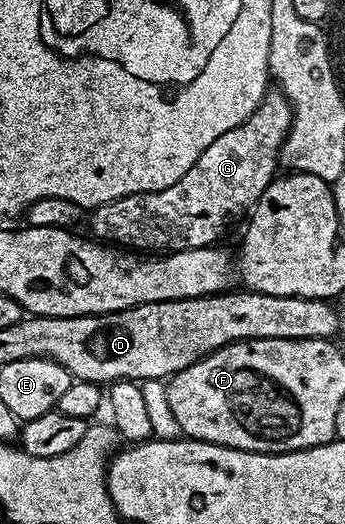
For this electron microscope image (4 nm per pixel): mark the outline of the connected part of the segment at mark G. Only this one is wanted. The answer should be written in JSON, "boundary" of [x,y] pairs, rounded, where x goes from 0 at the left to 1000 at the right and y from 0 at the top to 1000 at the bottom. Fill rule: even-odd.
{"boundary":[[[812,172],[774,174],[771,185],[742,202],[736,216],[707,233],[696,233],[696,240],[638,256],[638,263],[626,263],[626,271],[614,271],[614,279],[603,279],[603,286],[580,294],[580,302],[568,302],[557,324],[545,324],[545,332],[533,332],[522,347],[499,347],[499,355],[475,363],[371,370],[270,399],[255,412],[255,427],[261,420],[261,435],[275,443],[270,448],[284,454],[319,448],[333,458],[322,458],[333,468],[400,485],[530,481],[629,468],[641,460],[632,456],[652,447],[655,433],[701,403],[710,406],[733,399],[754,370],[765,370],[771,357],[797,344],[812,321],[806,288],[841,252],[849,223],[841,189]]]}

